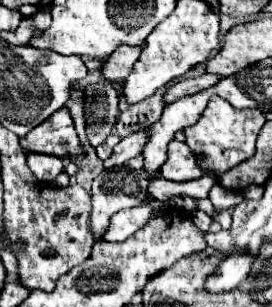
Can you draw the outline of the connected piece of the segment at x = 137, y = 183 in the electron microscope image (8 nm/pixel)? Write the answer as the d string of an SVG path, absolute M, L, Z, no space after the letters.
M113 167L111 171L103 171L95 181L91 189L91 227L95 233L95 239L103 235L107 229L107 223L111 215L115 215L121 209L129 209L139 205L147 195L147 179L133 171L123 167Z

